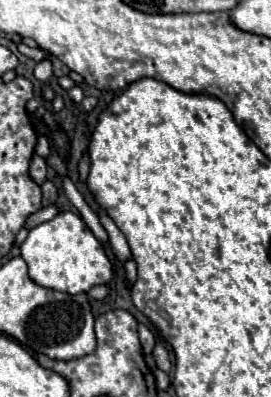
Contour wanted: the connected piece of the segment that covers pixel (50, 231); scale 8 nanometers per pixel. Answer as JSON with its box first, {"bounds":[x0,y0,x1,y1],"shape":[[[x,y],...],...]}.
{"bounds":[20,212,114,294],"shape":[[[60,212],[50,222],[32,228],[20,250],[28,264],[30,278],[44,288],[80,294],[88,292],[92,286],[108,284],[114,275],[102,244],[94,238],[84,220],[74,212]]]}

